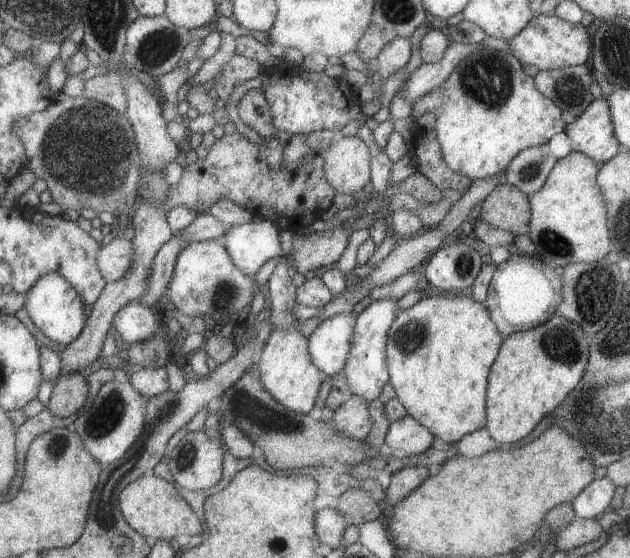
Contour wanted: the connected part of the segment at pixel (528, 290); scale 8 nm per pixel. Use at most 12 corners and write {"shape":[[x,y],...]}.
{"shape":[[513,251],[496,264],[484,304],[504,338],[541,325],[560,276]]}

